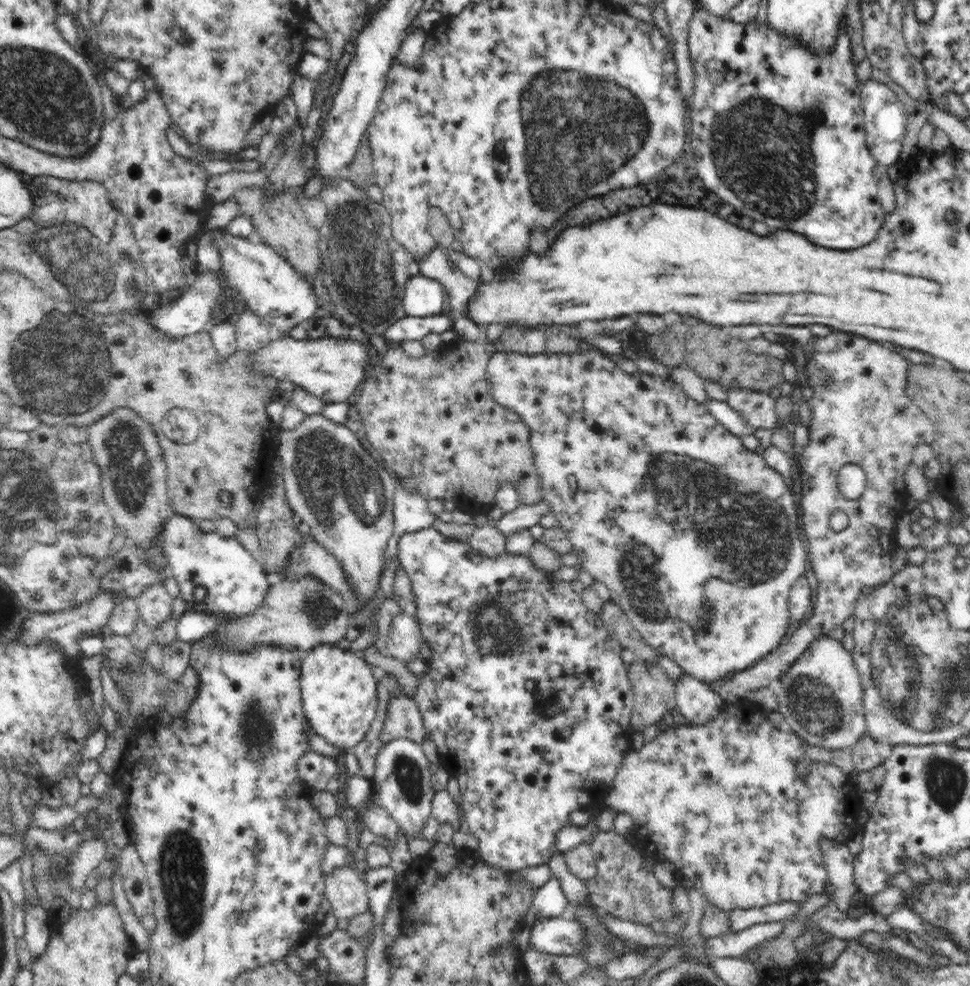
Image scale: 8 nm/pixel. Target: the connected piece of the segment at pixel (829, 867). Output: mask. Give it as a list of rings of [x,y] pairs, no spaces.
[[[822,837],[819,847],[827,878],[834,885],[831,898],[836,901],[836,906],[846,913],[857,890],[853,886],[853,862],[856,856],[852,855],[846,843],[840,843],[836,839]]]

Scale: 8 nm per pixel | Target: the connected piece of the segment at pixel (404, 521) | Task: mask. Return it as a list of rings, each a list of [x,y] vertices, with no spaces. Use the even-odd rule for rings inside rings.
[[[400,478],[397,481],[393,502],[394,534],[384,549],[384,565],[398,555],[398,540],[402,535],[432,528],[436,517],[429,510],[428,500],[420,492],[409,492]]]

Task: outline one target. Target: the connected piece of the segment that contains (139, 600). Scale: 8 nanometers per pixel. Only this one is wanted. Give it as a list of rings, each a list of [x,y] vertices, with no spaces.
[[[162,583],[147,586],[135,600],[140,618],[153,629],[172,615],[173,599]]]

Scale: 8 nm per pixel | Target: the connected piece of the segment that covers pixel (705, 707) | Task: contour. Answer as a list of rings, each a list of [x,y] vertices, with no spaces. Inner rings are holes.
[[[684,673],[675,680],[675,708],[687,720],[687,724],[701,725],[711,721],[722,708],[723,698],[707,687],[706,681]]]

